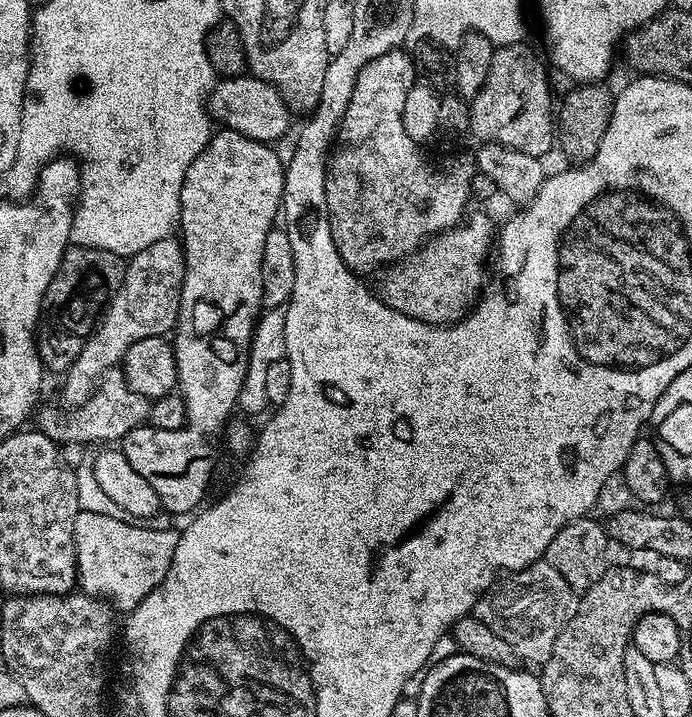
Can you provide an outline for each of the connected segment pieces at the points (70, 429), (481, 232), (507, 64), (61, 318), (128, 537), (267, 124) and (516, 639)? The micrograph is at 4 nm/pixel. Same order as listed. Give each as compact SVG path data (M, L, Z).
M117 366L100 377L96 388L92 391L92 397L75 410L59 412L56 408L41 407L38 412L38 417L40 416L38 428L60 446L120 442L126 434L130 434L130 430L149 423L149 405L150 401L145 396L130 390L124 377L123 367Z
M471 216L455 228L448 228L427 240L419 252L383 269L384 277L380 280L378 292L388 307L427 324L451 324L459 321L477 303L482 292L480 287L484 284L484 263L488 260L488 251L494 248L494 224L492 228L486 217Z
M525 42L522 44L502 44L495 49L493 54L493 62L490 65L490 72L486 77L486 82L482 86L479 93L476 96L471 97L469 108L469 126L471 135L477 136L477 141L486 144L501 144L506 146L510 150L518 150L522 154L530 154L531 156L538 156L541 158L547 157L547 152L551 150L552 144L554 148L554 100L552 104L552 84L548 81L548 68L549 65L546 63L545 57L535 52L531 48L531 43Z
M72 246L65 252L60 269L54 274L40 307L38 351L40 360L49 373L67 373L98 323L97 313L68 312L68 300L75 298L76 291L80 291L84 296L90 295L91 292L100 292L103 288L108 294L117 292L124 281L125 267L125 261L121 257L106 250Z
M83 510L77 514L74 518L74 542L79 591L107 600L121 613L127 614L163 582L177 550L180 532L142 526L145 525L129 522L120 516Z
M251 74L217 79L216 85L208 94L206 107L209 117L217 125L226 126L246 138L261 140L264 144L277 142L287 134L288 127L289 132L293 127L293 113L288 103L280 97L280 92Z
M537 562L517 572L501 575L480 595L474 615L483 626L488 626L503 642L512 646L521 661L533 660L536 666L540 666L550 658L558 634L576 609L577 599L577 593L554 566Z

